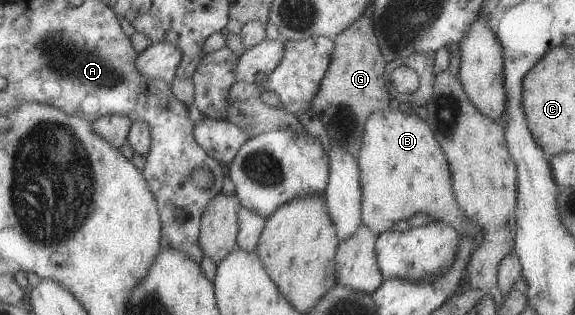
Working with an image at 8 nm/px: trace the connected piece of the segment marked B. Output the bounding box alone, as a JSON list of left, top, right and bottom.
[357,108,485,247]

